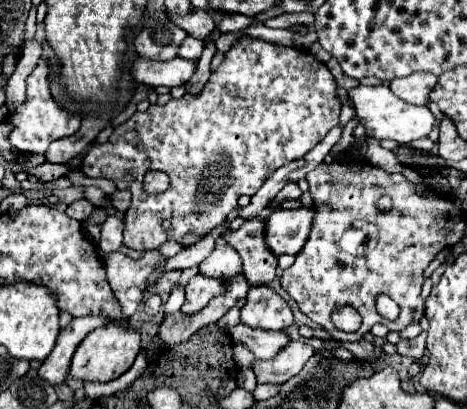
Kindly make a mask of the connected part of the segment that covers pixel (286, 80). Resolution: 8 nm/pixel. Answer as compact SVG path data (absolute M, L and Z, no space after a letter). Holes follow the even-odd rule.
M242 35L234 41L224 61L210 73L210 79L198 95L172 99L168 105L150 105L146 113L134 113L126 123L114 129L110 139L94 145L82 161L86 175L106 175L118 189L132 193L132 203L124 221L124 245L138 251L158 249L166 241L178 241L190 247L222 225L232 209L238 207L240 195L254 195L270 171L284 163L302 159L314 149L326 133L338 125L340 105L336 101L336 81L328 67L306 49L268 43L258 37ZM148 171L164 171L170 187L160 195L150 195L142 189L142 179ZM162 221L170 221L170 229L162 229Z

